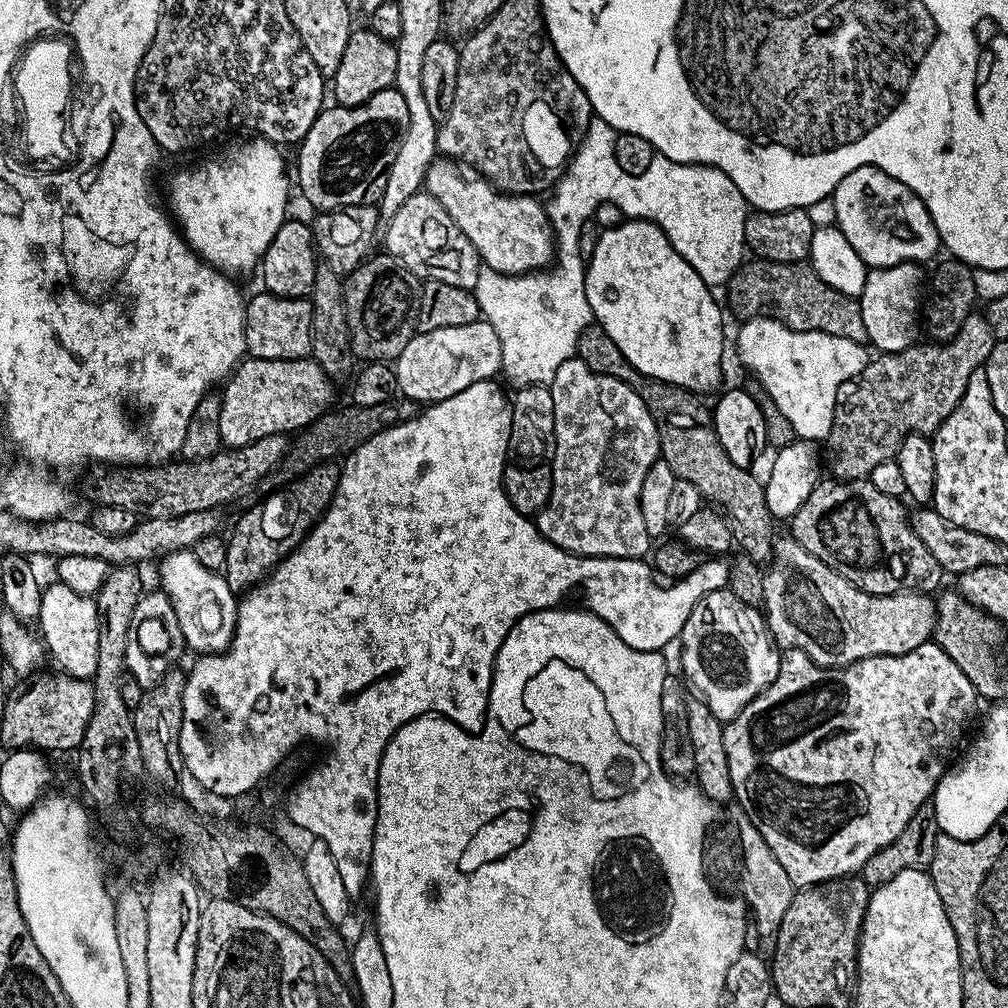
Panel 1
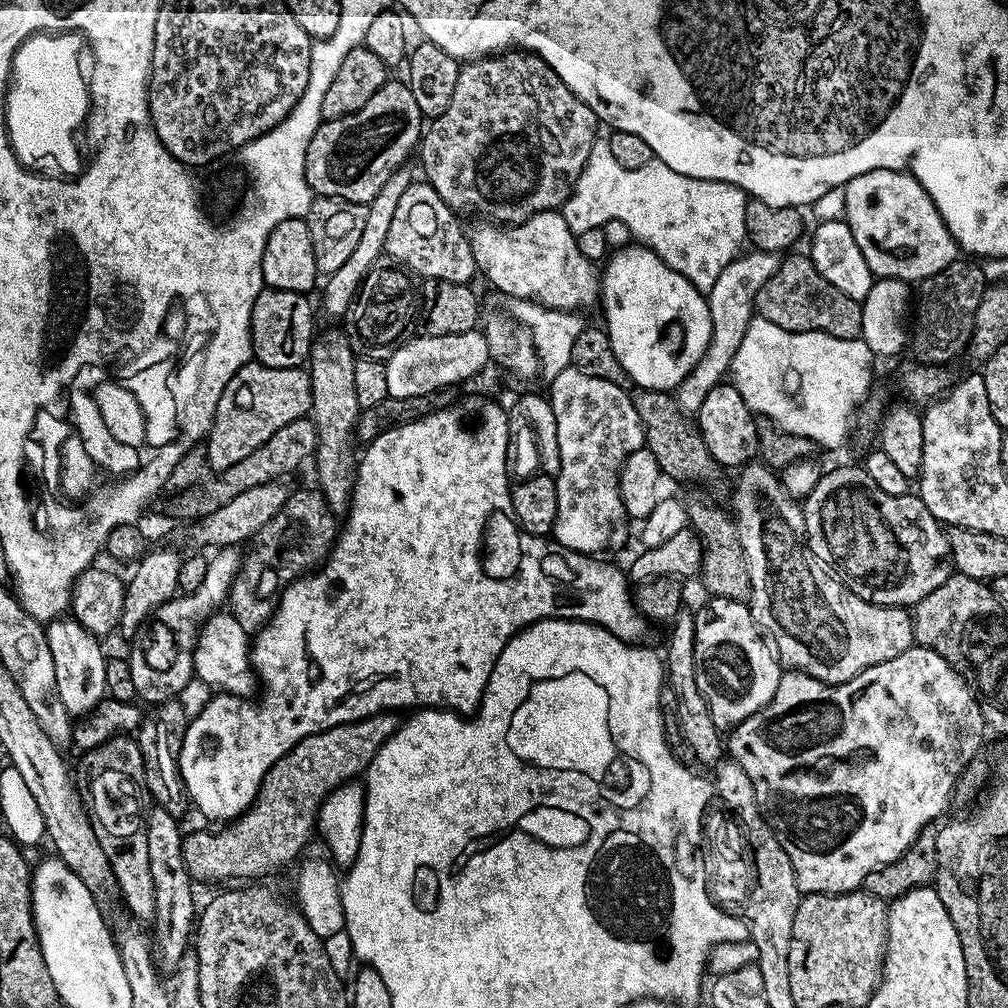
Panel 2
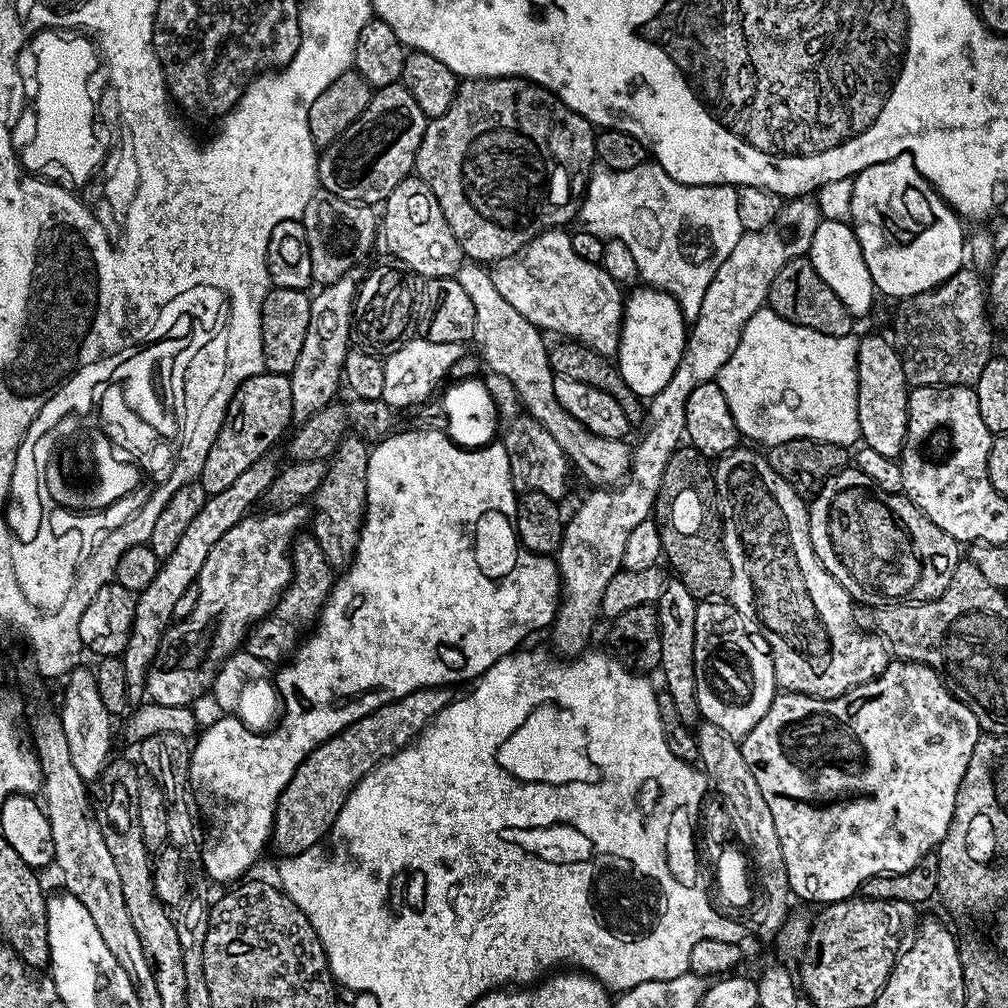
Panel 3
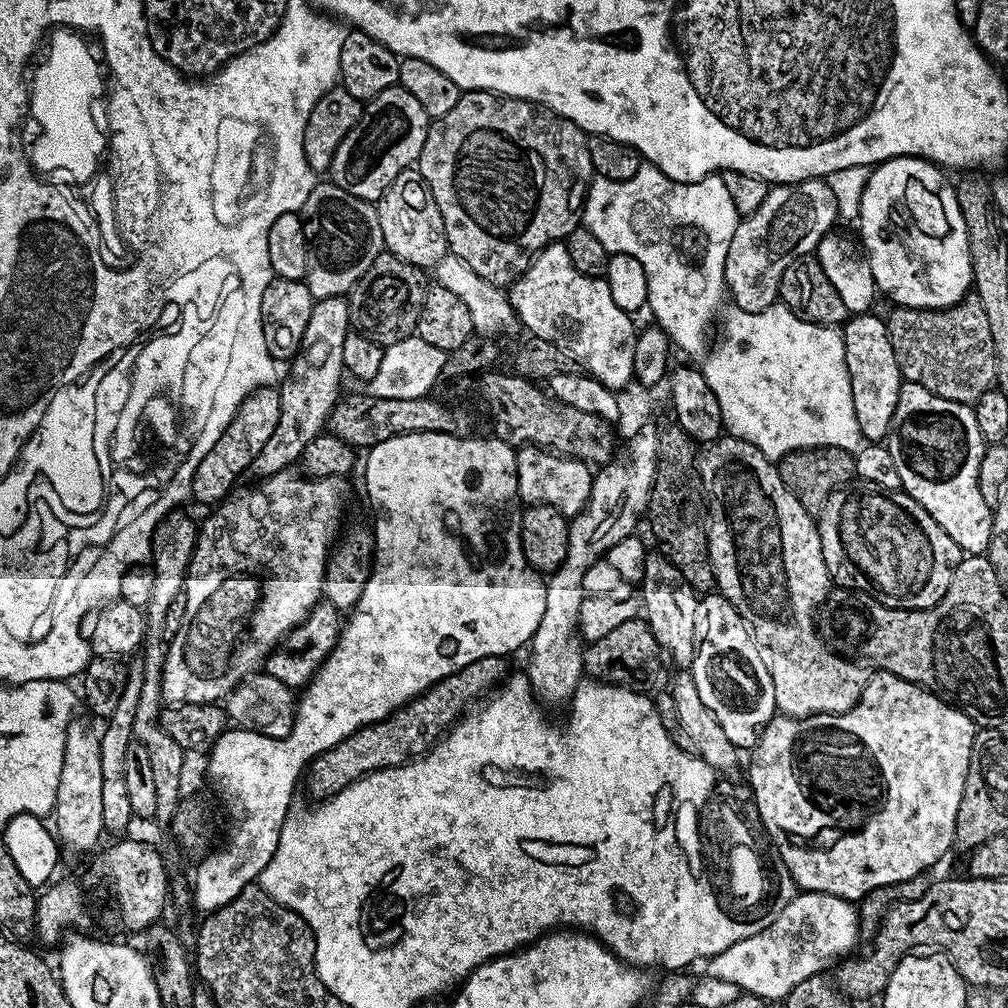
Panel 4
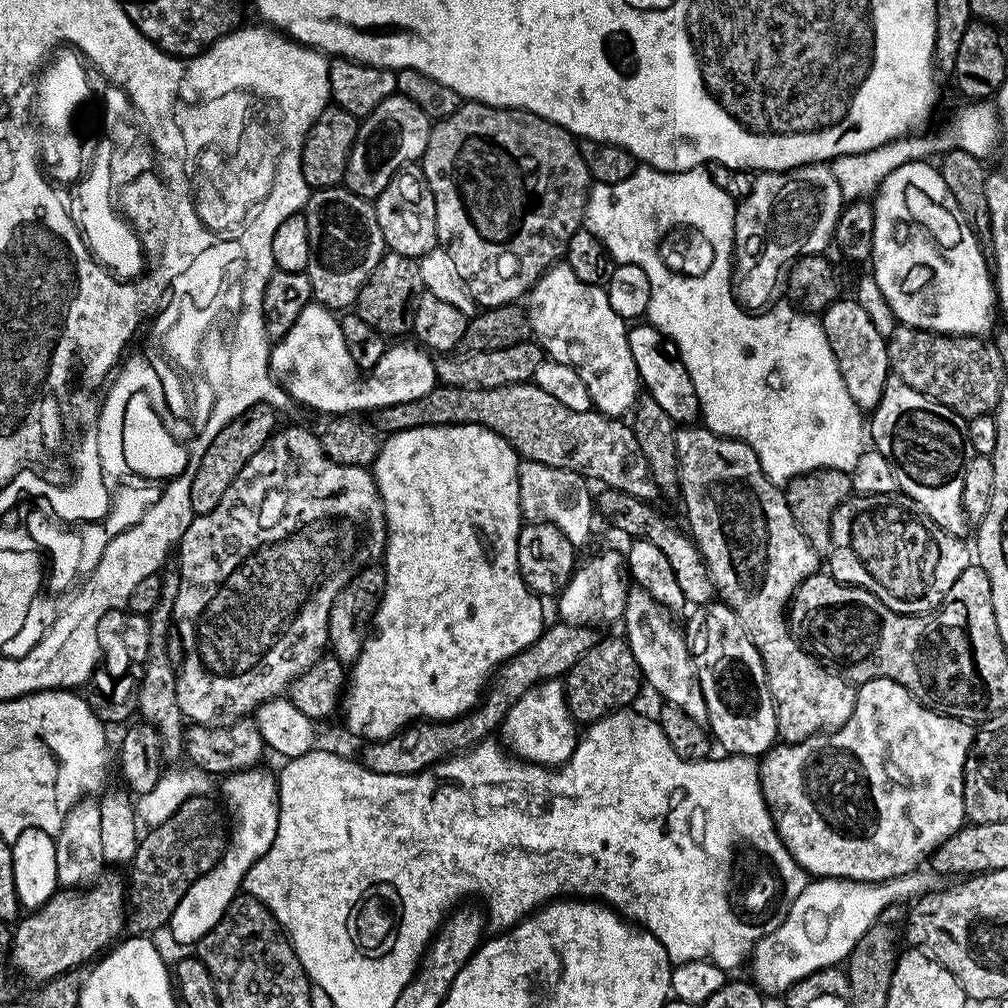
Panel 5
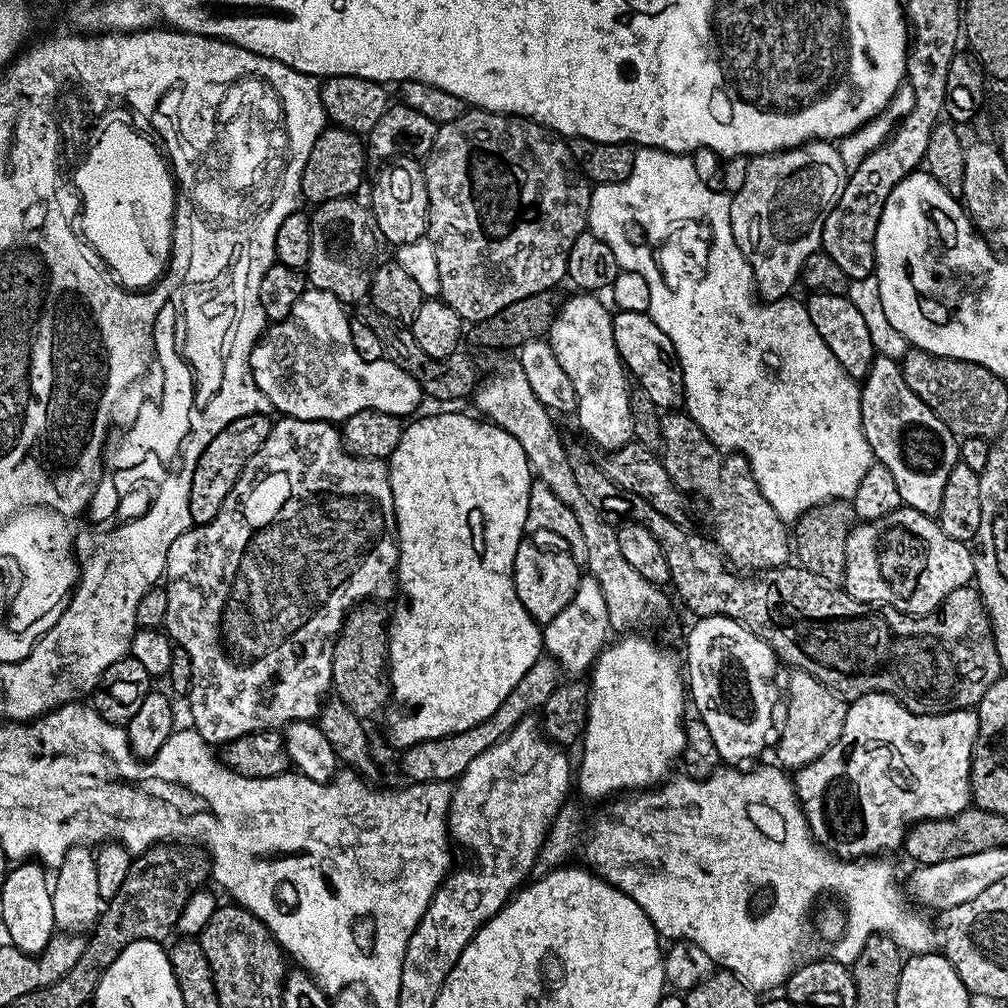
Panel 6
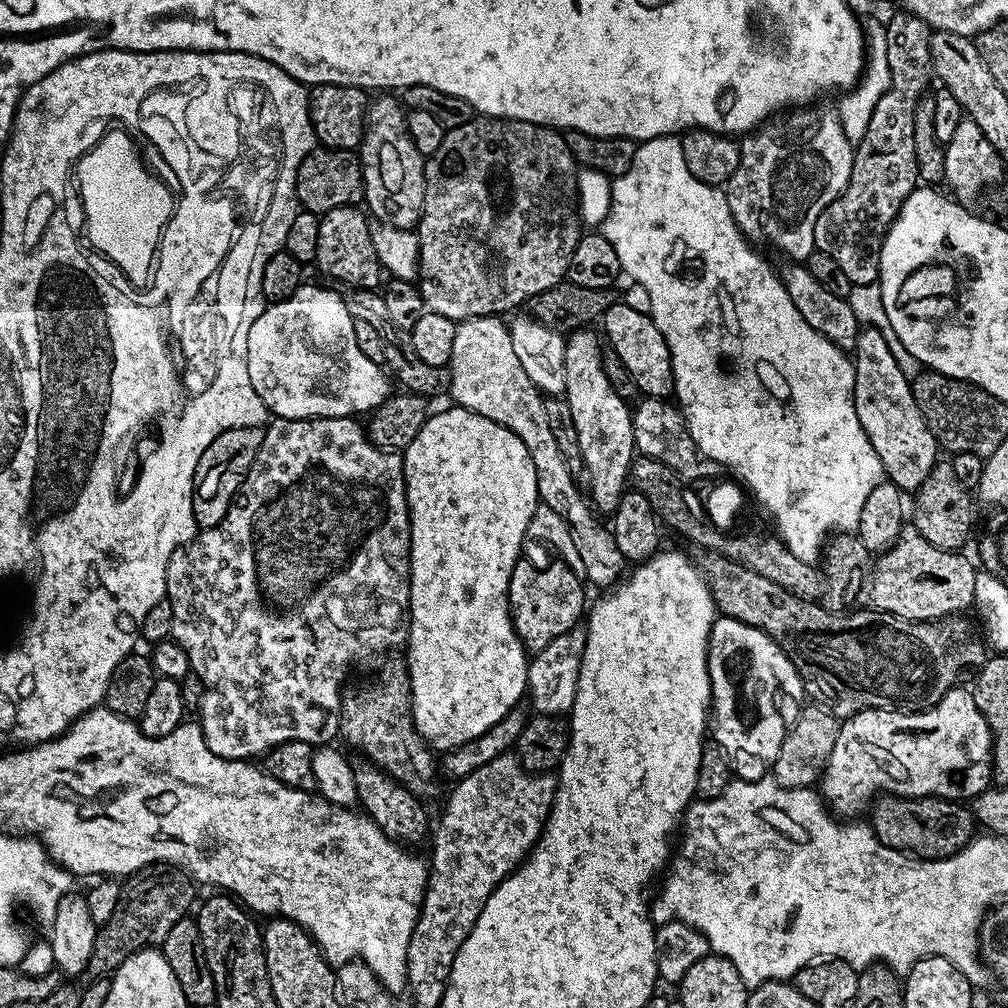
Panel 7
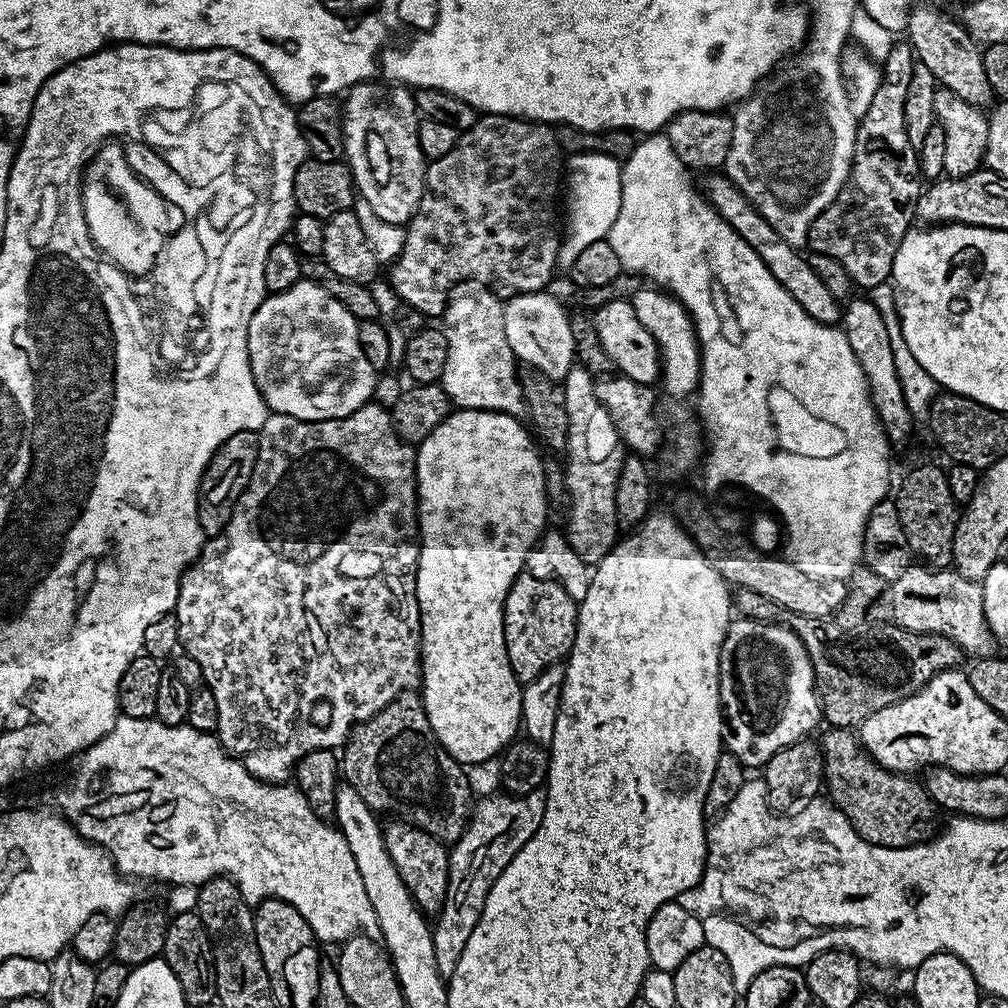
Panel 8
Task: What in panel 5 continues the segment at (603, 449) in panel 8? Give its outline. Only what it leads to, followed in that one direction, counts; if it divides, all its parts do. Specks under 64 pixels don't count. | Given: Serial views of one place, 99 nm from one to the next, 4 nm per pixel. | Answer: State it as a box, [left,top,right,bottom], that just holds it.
[526,262,642,418]

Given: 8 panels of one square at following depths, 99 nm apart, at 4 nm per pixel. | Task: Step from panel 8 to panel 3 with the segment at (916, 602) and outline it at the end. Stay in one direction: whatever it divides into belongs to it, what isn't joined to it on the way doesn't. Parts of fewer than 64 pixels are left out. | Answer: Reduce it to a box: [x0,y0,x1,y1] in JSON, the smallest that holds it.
[808,466,962,602]

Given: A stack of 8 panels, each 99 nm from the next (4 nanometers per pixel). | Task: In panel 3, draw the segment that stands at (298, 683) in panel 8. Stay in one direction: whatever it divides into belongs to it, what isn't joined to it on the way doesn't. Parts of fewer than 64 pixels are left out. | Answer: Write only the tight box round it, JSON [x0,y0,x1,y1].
[146,507,310,706]

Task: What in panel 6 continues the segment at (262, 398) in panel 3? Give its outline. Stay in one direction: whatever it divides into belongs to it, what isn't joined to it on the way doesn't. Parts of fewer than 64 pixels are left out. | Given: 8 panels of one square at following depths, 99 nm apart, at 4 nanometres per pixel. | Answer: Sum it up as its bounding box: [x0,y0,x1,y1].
[189,412,273,525]

